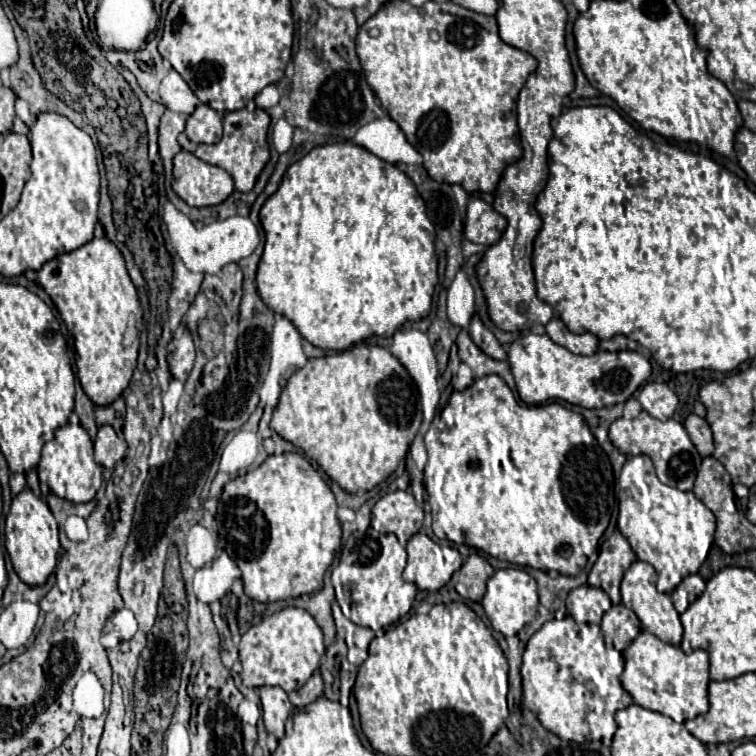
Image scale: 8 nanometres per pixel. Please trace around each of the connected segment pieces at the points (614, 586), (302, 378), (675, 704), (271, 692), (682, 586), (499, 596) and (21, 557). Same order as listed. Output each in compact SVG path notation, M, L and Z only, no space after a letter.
M614 532L602 542L600 556L588 574L587 584L606 590L614 606L620 604L620 582L634 560L636 554L628 540L620 532Z
M356 344L342 352L310 358L304 368L296 370L280 394L270 428L296 448L304 450L308 458L316 460L342 490L358 492L372 490L398 468L400 460L406 458L420 424L420 396L408 370L404 370L400 360L388 348L376 344Z
M644 630L622 654L626 660L626 668L620 676L620 682L638 706L670 716L676 722L686 722L708 712L710 658L706 650L684 654L680 646L666 644Z
M262 686L258 688L258 694L262 702L262 718L266 730L276 738L282 738L286 718L294 710L294 706L288 700L288 694L278 686Z
M699 574L687 576L672 592L671 598L676 610L682 614L688 606L703 593L706 582Z
M522 567L502 568L494 572L494 576L488 580L488 590L482 598L484 612L492 624L494 630L502 632L504 636L514 636L518 630L534 620L538 614L538 586L536 580Z
M24 488L14 496L10 514L5 516L4 546L12 560L12 566L22 582L30 586L40 586L52 574L58 560L58 522L50 512L48 504L38 498L30 488Z

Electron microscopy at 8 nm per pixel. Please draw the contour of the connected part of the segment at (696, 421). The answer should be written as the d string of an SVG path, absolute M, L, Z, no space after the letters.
M690 414L686 418L686 422L684 422L684 428L688 430L688 436L692 438L692 444L696 446L696 450L702 456L712 456L712 452L714 452L714 438L712 438L712 430L710 430L706 418Z

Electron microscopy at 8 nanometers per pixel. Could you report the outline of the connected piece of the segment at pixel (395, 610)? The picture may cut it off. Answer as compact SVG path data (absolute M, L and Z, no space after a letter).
M372 528L366 532L352 532L342 548L338 566L331 573L335 599L344 616L358 626L372 628L374 632L404 618L418 592L416 584L404 582L402 578L406 558L406 548L400 546L394 534L380 534Z

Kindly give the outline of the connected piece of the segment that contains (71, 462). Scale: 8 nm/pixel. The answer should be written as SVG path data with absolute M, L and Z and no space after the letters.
M66 424L54 432L54 438L44 444L40 470L46 472L46 484L56 496L62 496L70 502L88 502L96 496L102 484L102 466L94 462L94 444L80 424Z

